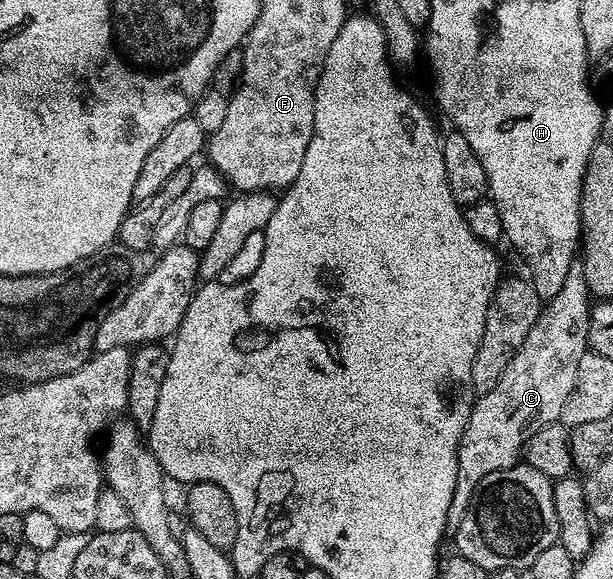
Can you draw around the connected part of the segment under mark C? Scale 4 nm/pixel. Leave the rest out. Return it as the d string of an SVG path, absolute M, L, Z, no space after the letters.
M573 264L561 291L542 306L529 335L525 335L525 343L507 360L494 385L480 396L484 397L472 404L469 423L459 440L459 470L453 503L449 503L448 530L454 531L465 519L467 505L485 475L520 464L527 440L537 435L541 427L559 421L565 399L569 399L577 379L577 363L581 363L581 355L589 352L587 336L592 306L582 264Z

